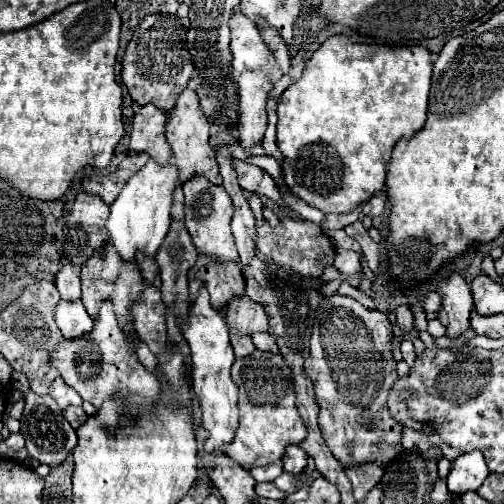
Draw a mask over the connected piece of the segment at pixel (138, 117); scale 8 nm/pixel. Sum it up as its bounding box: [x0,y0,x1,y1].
[128,104,172,164]

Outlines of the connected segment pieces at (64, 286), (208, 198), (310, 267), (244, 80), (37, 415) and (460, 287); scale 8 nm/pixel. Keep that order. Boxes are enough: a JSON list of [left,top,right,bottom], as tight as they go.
[[56,262,80,300],[182,176,238,260],[258,196,336,278],[236,72,270,152],[20,390,76,466],[438,278,474,338]]

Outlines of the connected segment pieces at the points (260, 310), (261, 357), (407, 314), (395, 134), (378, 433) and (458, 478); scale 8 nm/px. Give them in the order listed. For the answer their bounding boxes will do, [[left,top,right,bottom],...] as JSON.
[[226,294,268,334],[222,350,306,468],[394,304,414,330],[276,34,432,214],[304,296,404,466],[446,450,490,494]]

